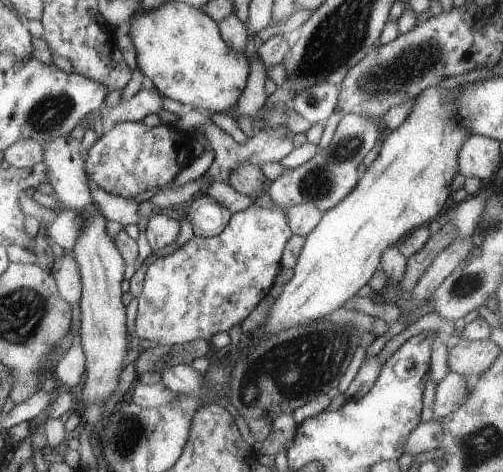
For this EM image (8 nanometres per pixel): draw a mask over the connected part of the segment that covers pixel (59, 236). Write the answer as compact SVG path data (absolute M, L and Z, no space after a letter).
M70 209L60 213L56 220L47 225L50 240L66 251L72 249L85 229L85 222L77 210Z

